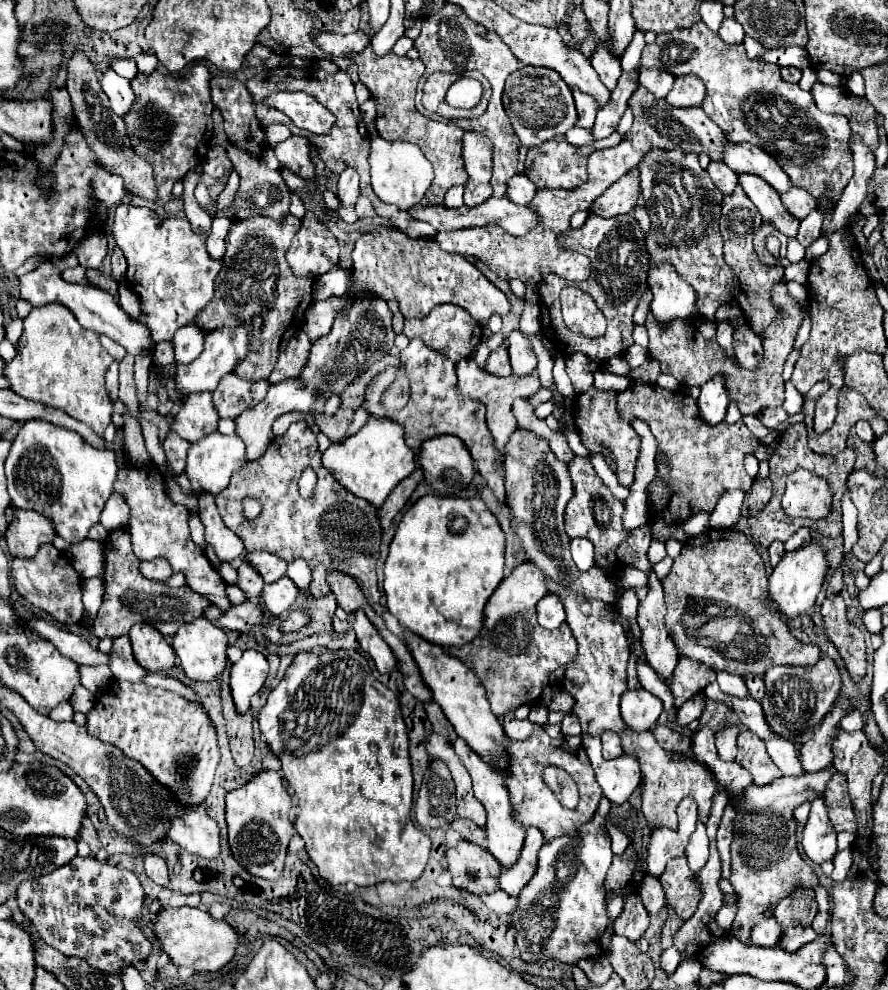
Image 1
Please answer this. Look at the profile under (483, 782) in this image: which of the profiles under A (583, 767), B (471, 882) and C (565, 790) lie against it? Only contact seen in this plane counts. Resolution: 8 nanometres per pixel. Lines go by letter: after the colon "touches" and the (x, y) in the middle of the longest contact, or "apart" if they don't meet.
A: touches (510, 805)
B: touches (493, 855)
C: apart

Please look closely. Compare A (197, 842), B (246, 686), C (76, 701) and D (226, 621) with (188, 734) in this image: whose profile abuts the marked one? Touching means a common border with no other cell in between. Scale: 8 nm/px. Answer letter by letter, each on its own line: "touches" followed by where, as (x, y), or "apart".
A: touches (195, 808)
B: apart
C: touches (92, 704)
D: apart

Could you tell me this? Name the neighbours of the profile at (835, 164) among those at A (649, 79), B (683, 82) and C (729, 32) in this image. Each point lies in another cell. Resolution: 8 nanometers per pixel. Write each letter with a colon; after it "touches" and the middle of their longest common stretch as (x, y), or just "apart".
A: touches (659, 68)
B: touches (700, 79)
C: touches (725, 41)

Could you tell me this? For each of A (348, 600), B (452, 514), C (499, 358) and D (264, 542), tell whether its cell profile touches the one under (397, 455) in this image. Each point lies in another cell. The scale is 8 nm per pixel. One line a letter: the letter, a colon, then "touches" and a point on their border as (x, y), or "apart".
A: apart
B: apart
C: apart
D: touches (342, 485)

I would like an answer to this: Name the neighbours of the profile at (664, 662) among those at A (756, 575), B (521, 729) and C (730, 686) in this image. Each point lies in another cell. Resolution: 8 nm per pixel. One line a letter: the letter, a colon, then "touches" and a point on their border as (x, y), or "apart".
A: touches (664, 620)
B: apart
C: apart

